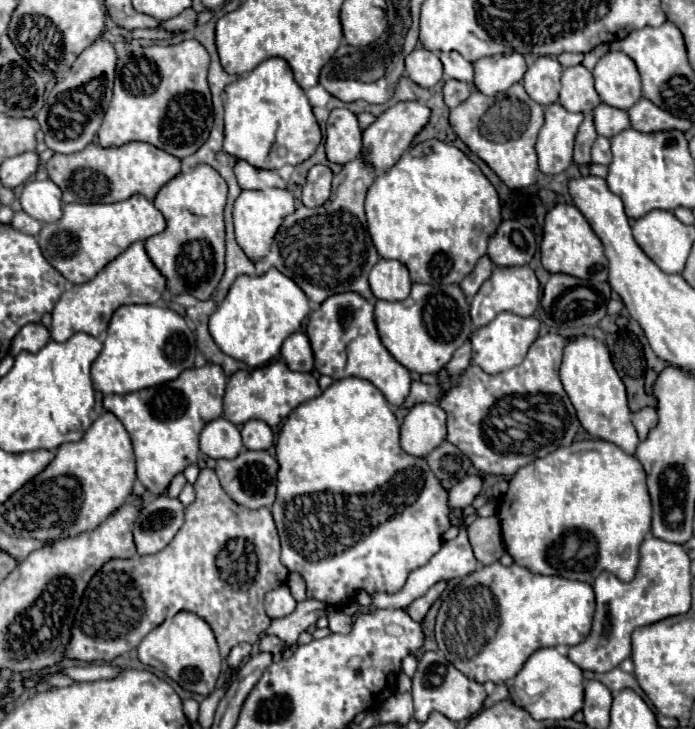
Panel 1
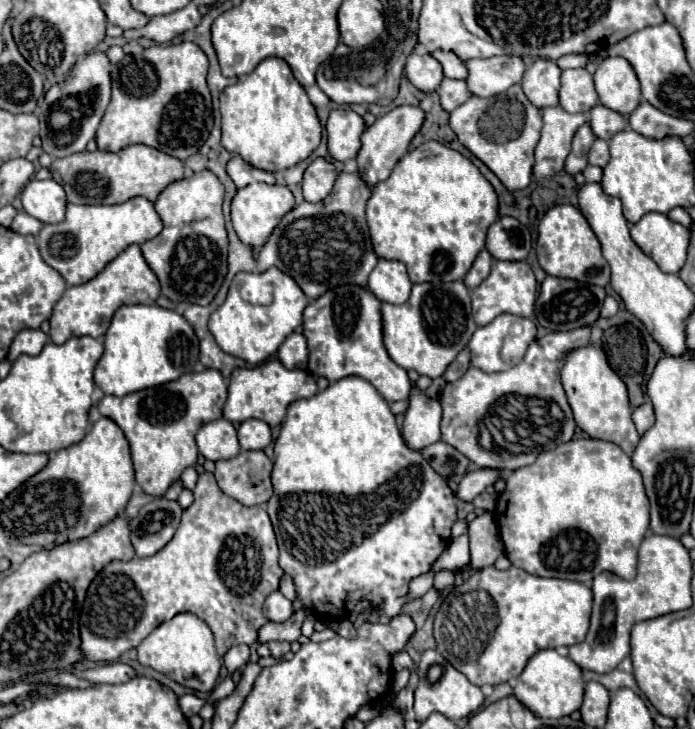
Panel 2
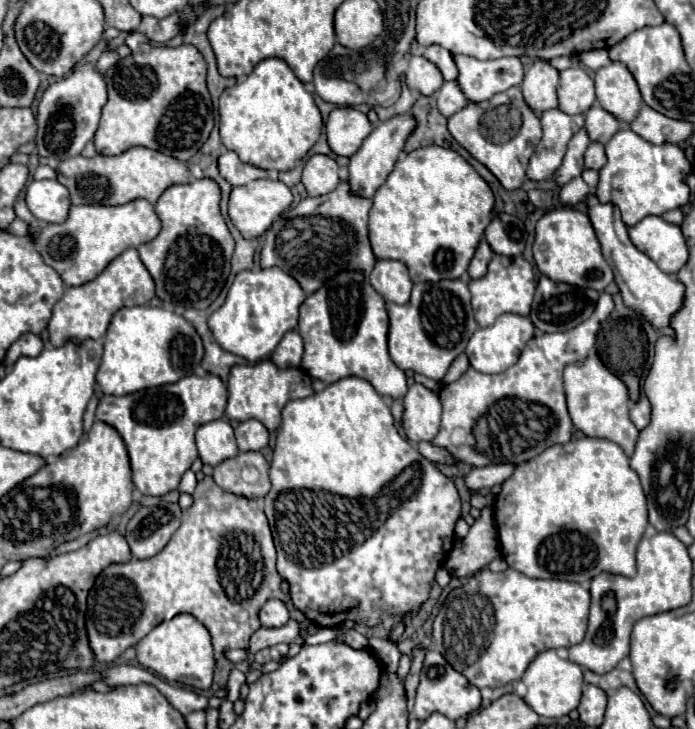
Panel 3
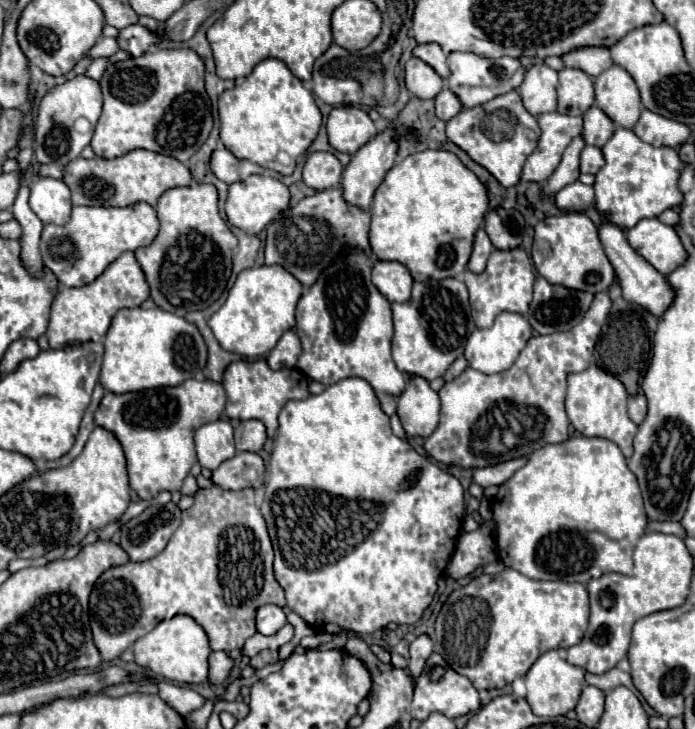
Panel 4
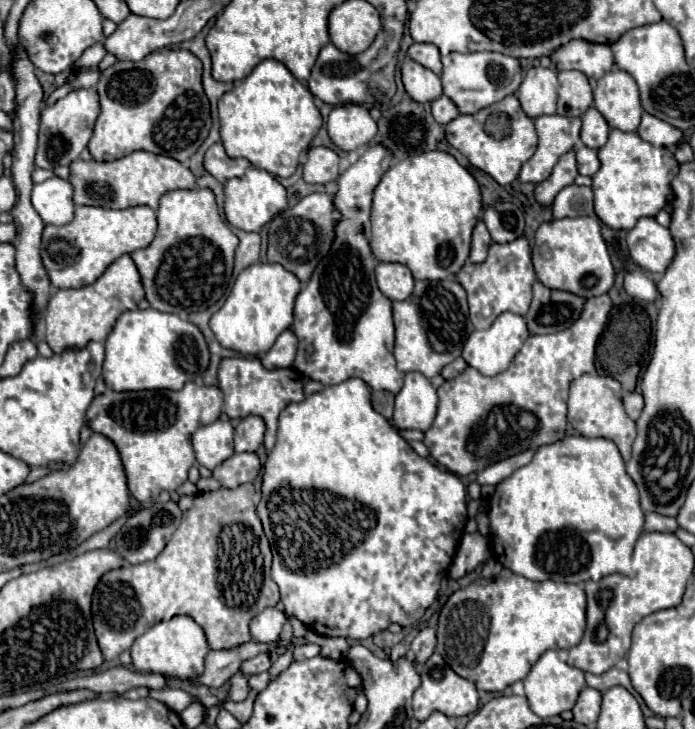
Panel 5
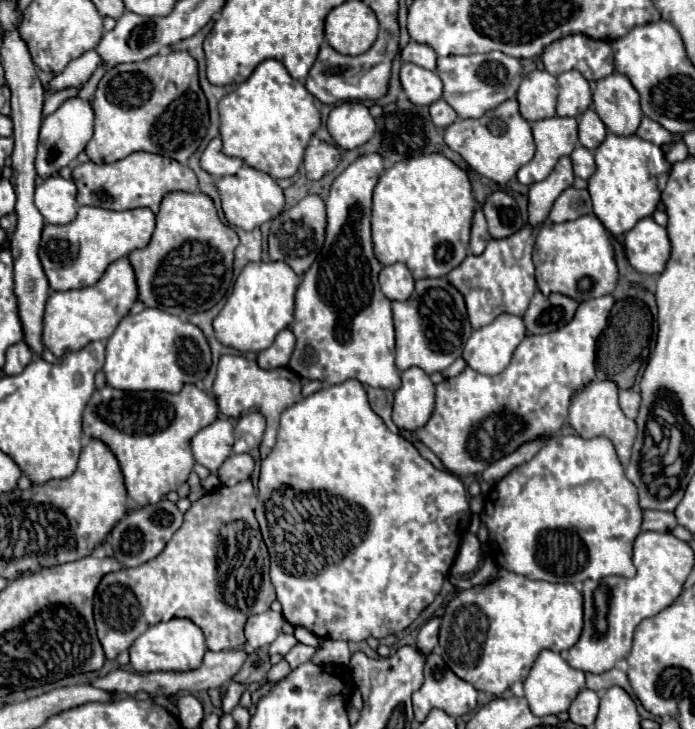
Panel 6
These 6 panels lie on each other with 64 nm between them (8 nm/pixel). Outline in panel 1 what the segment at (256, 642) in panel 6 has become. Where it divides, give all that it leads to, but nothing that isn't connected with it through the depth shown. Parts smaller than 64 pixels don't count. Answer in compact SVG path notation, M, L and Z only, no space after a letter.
M282 584L280 588L268 592L264 608L266 608L270 618L284 618L296 608L296 600L290 594L290 588L286 584Z

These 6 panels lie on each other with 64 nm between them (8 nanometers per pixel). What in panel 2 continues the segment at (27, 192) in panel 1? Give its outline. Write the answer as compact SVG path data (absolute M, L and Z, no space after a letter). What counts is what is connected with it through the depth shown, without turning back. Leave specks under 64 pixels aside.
M32 178L22 190L22 206L26 214L38 218L42 224L56 224L64 220L64 188L54 180Z

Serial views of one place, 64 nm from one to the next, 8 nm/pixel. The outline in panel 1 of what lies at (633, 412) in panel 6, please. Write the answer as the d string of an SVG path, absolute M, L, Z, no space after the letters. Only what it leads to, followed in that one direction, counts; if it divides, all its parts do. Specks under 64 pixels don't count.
M646 406L646 408L638 410L638 412L632 416L632 420L634 420L634 426L636 426L638 438L644 440L644 438L648 436L648 432L658 424L658 414L656 414L654 408Z

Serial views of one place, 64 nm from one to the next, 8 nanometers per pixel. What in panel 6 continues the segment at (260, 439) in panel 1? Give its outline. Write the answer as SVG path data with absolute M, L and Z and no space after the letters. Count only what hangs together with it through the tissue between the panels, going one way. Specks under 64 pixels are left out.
M250 412L242 416L236 424L236 442L234 442L234 452L252 452L254 448L260 446L262 434L266 430L266 420L260 412Z

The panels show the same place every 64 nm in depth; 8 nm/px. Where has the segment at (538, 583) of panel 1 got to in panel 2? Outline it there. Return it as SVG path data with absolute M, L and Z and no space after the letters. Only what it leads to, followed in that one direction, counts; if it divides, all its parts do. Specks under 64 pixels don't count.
M488 566L482 570L474 570L464 584L456 586L444 598L434 618L434 638L438 644L436 650L472 684L496 686L508 682L510 678L518 678L526 662L538 650L572 646L582 642L590 626L590 612L592 612L592 590L580 582L532 576L516 566L508 570L496 570L494 566Z

